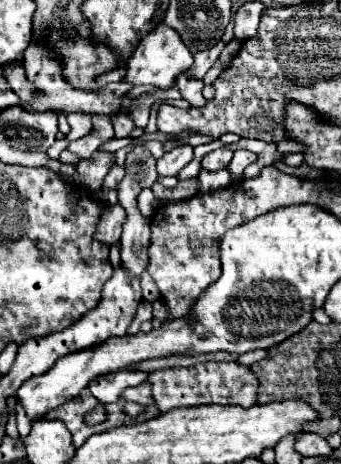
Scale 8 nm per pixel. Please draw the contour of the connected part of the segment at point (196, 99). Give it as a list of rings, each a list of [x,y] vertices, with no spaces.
[[[182,74],[180,78],[178,78],[178,82],[176,82],[176,88],[180,90],[180,94],[182,94],[182,98],[190,104],[190,106],[194,106],[194,108],[202,108],[202,104],[206,104],[206,98],[202,96],[202,82],[200,80],[194,80],[194,78],[190,78],[188,74]]]

